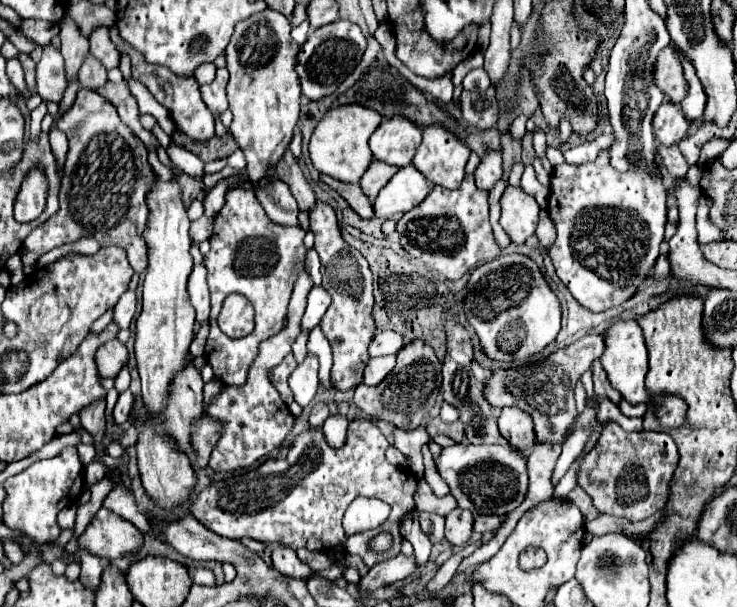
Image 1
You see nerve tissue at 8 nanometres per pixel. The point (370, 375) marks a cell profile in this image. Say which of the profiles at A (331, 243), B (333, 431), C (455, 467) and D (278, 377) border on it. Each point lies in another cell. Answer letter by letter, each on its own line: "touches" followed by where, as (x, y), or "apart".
A: touches (364, 369)
B: apart
C: apart
D: apart

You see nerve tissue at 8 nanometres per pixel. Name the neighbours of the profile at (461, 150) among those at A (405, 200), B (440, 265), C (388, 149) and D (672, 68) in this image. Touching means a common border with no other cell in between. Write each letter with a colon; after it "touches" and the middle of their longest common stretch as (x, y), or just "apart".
A: touches (421, 173)
B: touches (451, 188)
C: touches (419, 145)
D: apart

